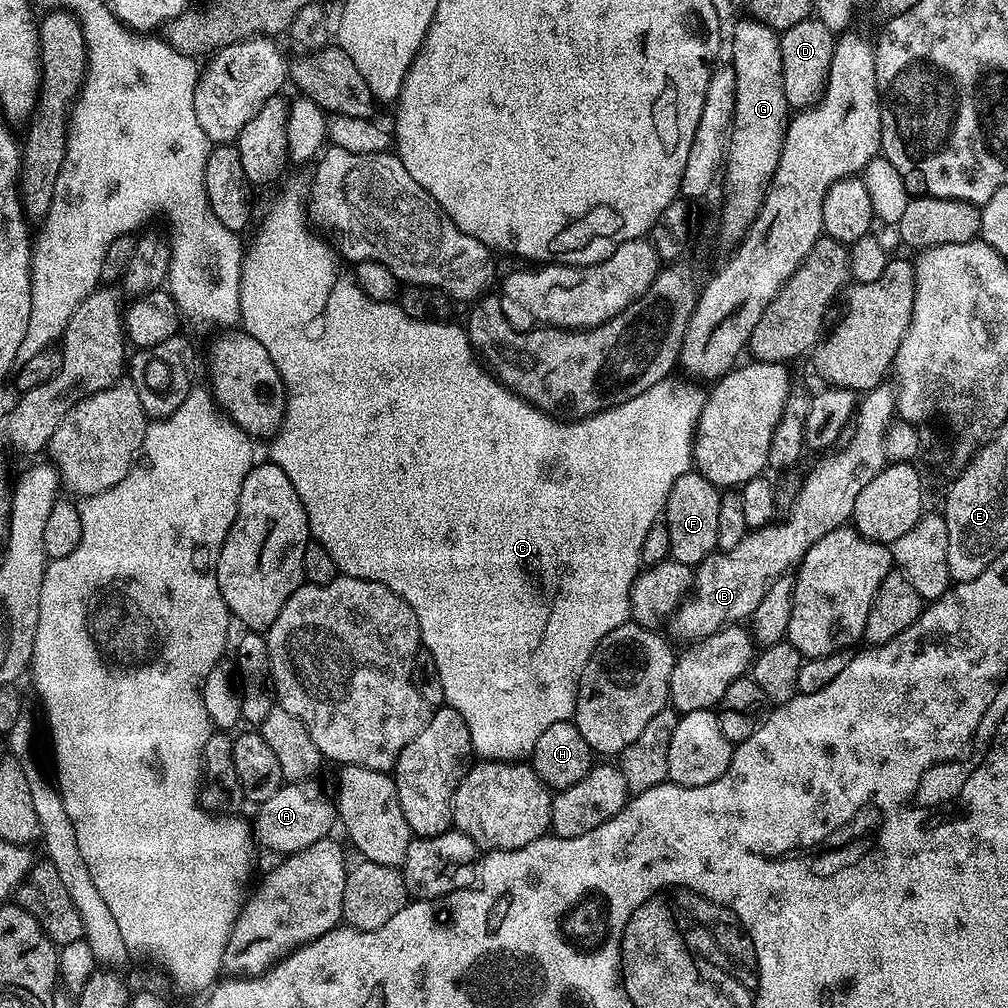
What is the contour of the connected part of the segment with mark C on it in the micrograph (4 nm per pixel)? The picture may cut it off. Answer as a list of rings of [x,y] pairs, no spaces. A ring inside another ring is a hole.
[[[296,196],[282,197],[269,210],[268,217],[261,222],[260,229],[257,230],[256,237],[252,240],[252,245],[250,243],[247,245],[240,271],[239,323],[242,325],[243,331],[250,333],[254,338],[258,338],[258,342],[262,342],[262,346],[266,346],[266,354],[270,354],[270,362],[274,362],[274,366],[278,366],[278,374],[284,383],[286,396],[284,420],[271,437],[272,456],[270,456],[270,460],[271,463],[277,464],[284,471],[286,478],[290,478],[294,490],[298,490],[298,498],[306,510],[311,539],[315,543],[321,544],[326,550],[326,554],[330,554],[330,558],[334,558],[337,573],[362,578],[370,582],[378,582],[382,586],[394,590],[394,594],[398,594],[412,607],[418,618],[420,643],[434,658],[434,662],[438,666],[438,678],[442,678],[444,704],[458,710],[458,714],[462,714],[462,718],[466,718],[466,726],[470,726],[472,751],[480,760],[520,762],[531,757],[534,746],[538,742],[538,738],[542,738],[544,731],[550,730],[550,726],[554,726],[554,722],[572,720],[575,717],[580,675],[586,662],[590,662],[594,650],[602,642],[602,638],[606,638],[606,634],[610,634],[610,630],[618,630],[618,626],[629,623],[630,590],[636,580],[636,575],[642,570],[640,563],[642,541],[646,539],[646,530],[650,530],[650,526],[654,526],[661,519],[666,502],[670,498],[670,486],[674,486],[674,482],[693,467],[692,442],[696,434],[696,423],[699,422],[700,412],[704,408],[705,393],[703,391],[700,393],[696,388],[680,384],[672,385],[671,379],[661,380],[660,383],[650,386],[650,390],[638,394],[638,398],[630,398],[596,416],[585,416],[584,419],[575,422],[561,422],[549,413],[541,412],[539,408],[527,404],[521,396],[516,396],[507,386],[500,383],[478,359],[472,343],[468,341],[468,333],[461,325],[459,328],[458,325],[452,323],[441,326],[435,320],[415,320],[400,309],[399,303],[378,302],[366,295],[358,286],[353,269],[345,263],[339,251],[333,245],[331,248],[318,233],[312,232],[311,226],[308,225],[308,216],[304,213],[304,204]]]

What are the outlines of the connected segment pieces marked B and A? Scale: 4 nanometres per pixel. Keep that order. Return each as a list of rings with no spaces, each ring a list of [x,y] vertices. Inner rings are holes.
[[[887,383],[863,393],[854,413],[856,433],[847,437],[849,440],[845,448],[837,447],[828,454],[833,456],[818,461],[809,470],[796,496],[792,513],[784,521],[781,519],[764,528],[751,529],[732,550],[717,550],[695,565],[692,587],[670,620],[672,632],[678,639],[683,642],[704,640],[721,628],[747,621],[758,602],[762,602],[762,594],[770,590],[777,578],[799,565],[806,550],[810,550],[818,538],[830,530],[845,527],[851,521],[858,493],[885,466],[884,438],[896,415],[896,394]]]
[[[309,778],[286,782],[278,790],[278,794],[273,794],[271,798],[266,798],[266,802],[258,805],[255,809],[254,836],[261,849],[269,848],[272,852],[280,852],[279,854],[291,854],[314,846],[319,840],[325,839],[331,833],[328,831],[331,830],[332,823],[337,823],[338,820],[336,802],[330,794],[328,797],[327,790],[318,781],[319,779]]]

